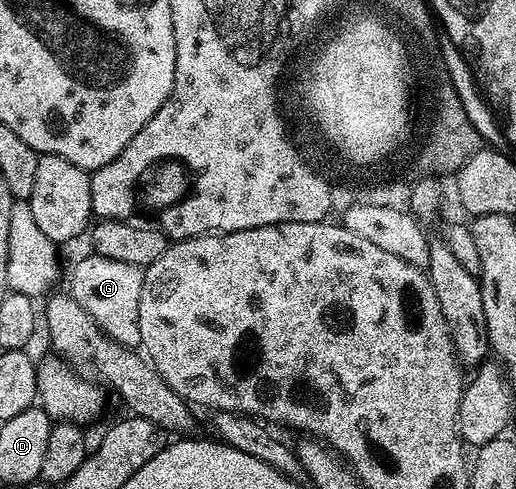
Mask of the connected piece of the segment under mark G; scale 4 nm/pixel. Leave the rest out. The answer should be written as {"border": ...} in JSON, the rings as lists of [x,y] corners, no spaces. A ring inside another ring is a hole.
{"border":[[[95,253],[78,260],[73,269],[68,293],[82,309],[94,317],[105,335],[124,347],[141,348],[141,330],[138,324],[138,306],[141,300],[144,270],[130,262],[117,261]]]}

